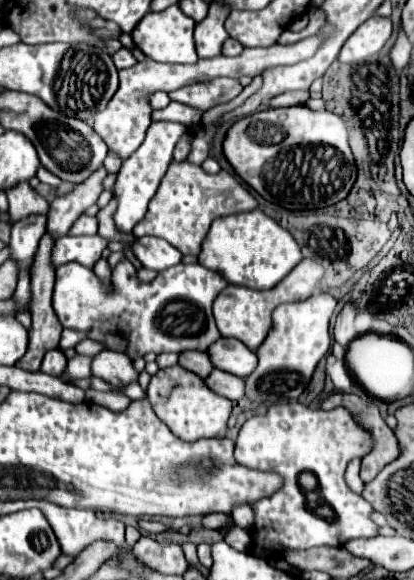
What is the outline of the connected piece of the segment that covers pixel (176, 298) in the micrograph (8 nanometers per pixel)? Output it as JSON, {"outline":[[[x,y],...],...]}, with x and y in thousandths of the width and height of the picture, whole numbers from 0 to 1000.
{"outline":[[[297,447],[283,453],[268,467],[268,491],[254,495],[244,481],[229,474],[225,464],[196,457],[196,453],[152,453],[138,460],[138,484],[133,484],[133,505],[128,505],[128,533],[147,553],[152,564],[200,571],[215,578],[215,584],[239,588],[254,602],[302,609],[312,619],[345,616],[355,609],[437,609],[452,602],[500,605],[519,584],[529,584],[529,571],[519,564],[519,550],[510,540],[510,526],[519,512],[548,495],[548,484],[481,453],[471,457],[423,457],[408,460],[399,471],[384,471],[365,488],[345,488],[331,481],[331,467],[312,447]]]}

